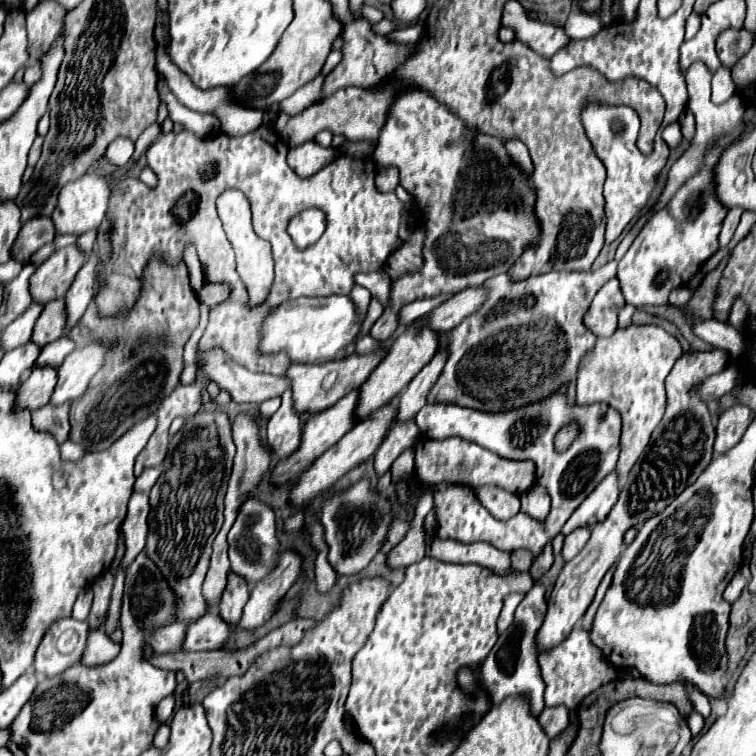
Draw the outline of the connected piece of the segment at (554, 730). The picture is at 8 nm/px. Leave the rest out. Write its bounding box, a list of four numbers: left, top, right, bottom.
[538,708,568,738]

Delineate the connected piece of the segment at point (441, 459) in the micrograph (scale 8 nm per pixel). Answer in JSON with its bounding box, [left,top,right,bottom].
[414,436,534,494]

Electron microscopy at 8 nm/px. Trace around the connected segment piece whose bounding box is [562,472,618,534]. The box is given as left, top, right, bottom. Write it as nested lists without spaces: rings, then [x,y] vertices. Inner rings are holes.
[[[608,474],[602,484],[592,490],[588,494],[588,498],[574,510],[574,514],[566,520],[564,528],[562,528],[562,534],[570,534],[572,530],[576,528],[582,528],[582,526],[594,526],[602,520],[606,520],[608,512],[612,510],[612,506],[616,504],[618,500],[618,478],[616,474]]]

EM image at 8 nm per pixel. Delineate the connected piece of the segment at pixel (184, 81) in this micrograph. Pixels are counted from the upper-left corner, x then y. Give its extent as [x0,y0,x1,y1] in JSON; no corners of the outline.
[156,49,262,136]

